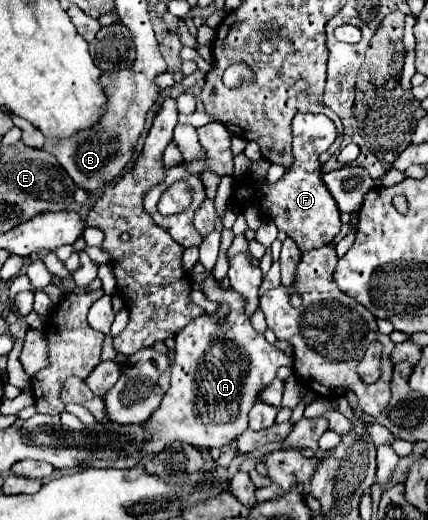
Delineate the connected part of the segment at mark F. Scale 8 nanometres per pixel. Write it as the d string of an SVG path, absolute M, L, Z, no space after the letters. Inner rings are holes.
M299 113L293 121L293 163L291 171L287 171L277 183L255 183L255 185L243 185L237 183L235 191L229 199L229 203L239 205L245 199L257 201L263 205L263 209L257 209L261 217L271 219L279 231L285 231L287 237L291 237L301 251L319 249L323 245L329 245L331 239L341 231L341 211L335 205L335 199L327 191L321 179L321 163L319 155L327 151L335 141L335 125L327 115L311 115L311 113Z

